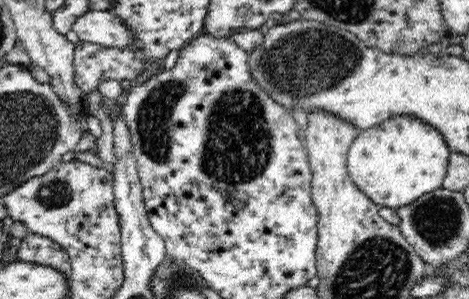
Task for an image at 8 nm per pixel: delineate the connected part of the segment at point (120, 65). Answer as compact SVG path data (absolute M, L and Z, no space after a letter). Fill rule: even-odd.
M79 40L75 44L73 82L89 94L97 92L102 81L132 80L145 68L138 52L129 48L105 47Z

